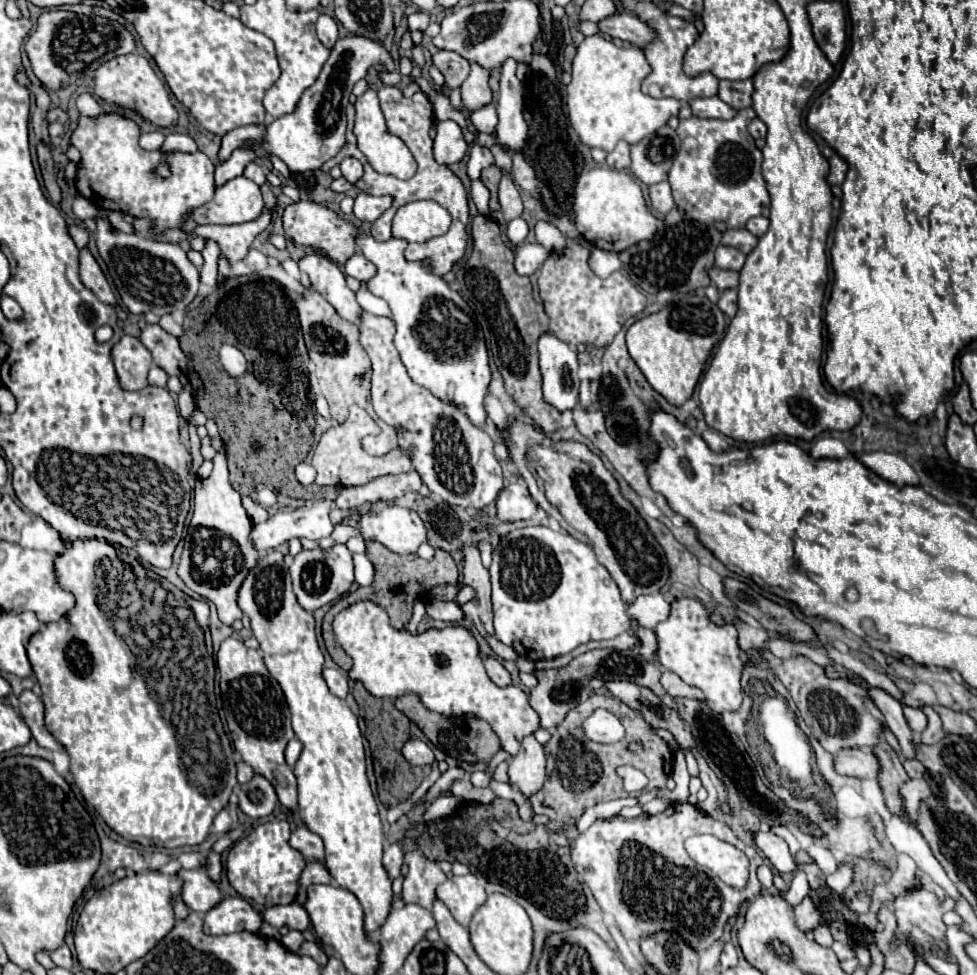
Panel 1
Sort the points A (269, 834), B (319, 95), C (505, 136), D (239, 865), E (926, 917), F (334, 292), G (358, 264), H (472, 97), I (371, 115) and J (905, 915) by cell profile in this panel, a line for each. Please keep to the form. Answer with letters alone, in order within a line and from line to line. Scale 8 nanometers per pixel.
A D
B
C
E J
F
G
H
I

